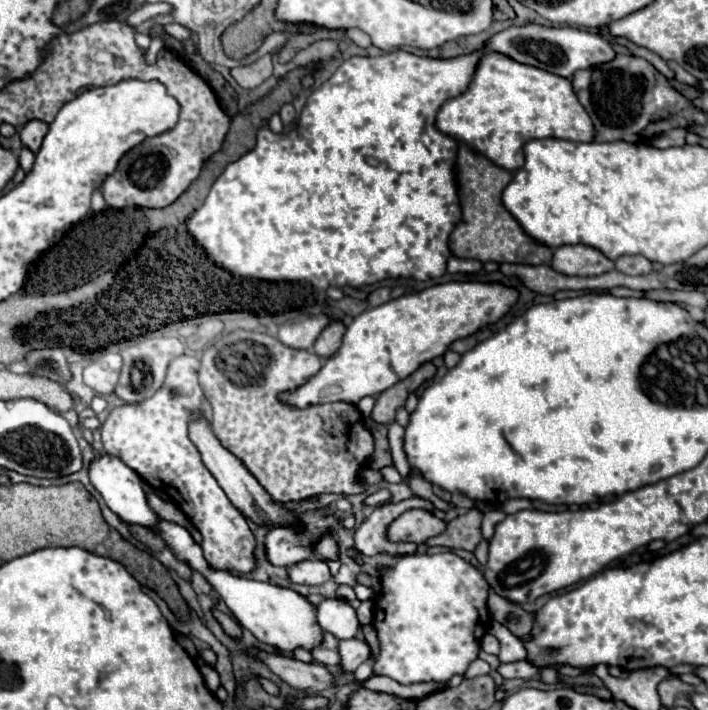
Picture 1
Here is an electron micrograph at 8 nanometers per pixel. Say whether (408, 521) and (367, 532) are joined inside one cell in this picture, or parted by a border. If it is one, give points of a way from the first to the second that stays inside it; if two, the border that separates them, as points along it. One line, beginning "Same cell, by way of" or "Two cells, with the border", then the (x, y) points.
Two cells, with the border (418, 545), (415, 543), (391, 542), (387, 538), (387, 528), (395, 518), (398, 518), (407, 510), (432, 510)

